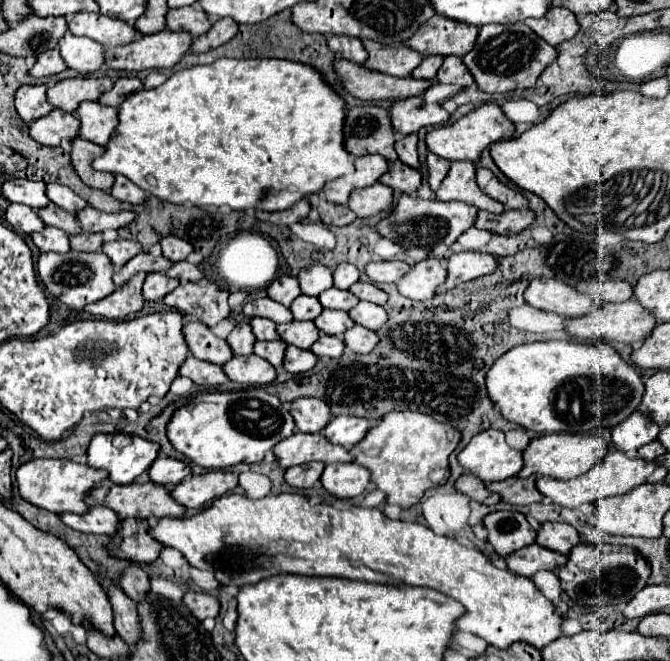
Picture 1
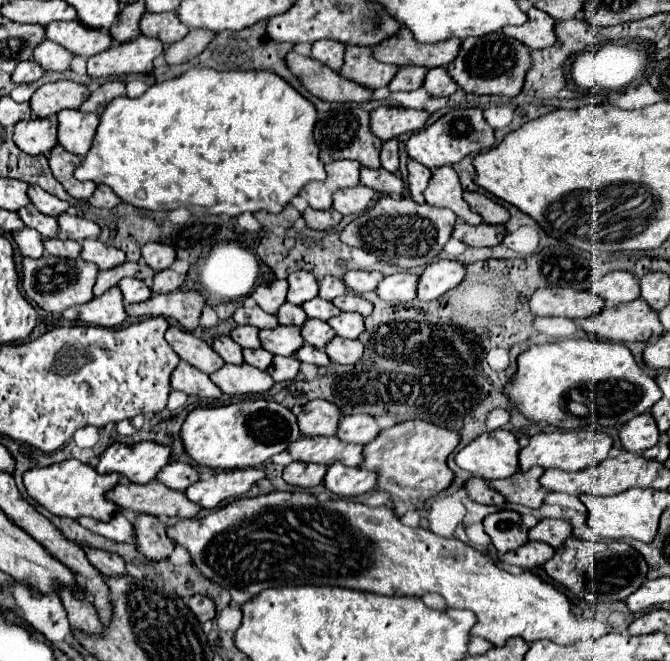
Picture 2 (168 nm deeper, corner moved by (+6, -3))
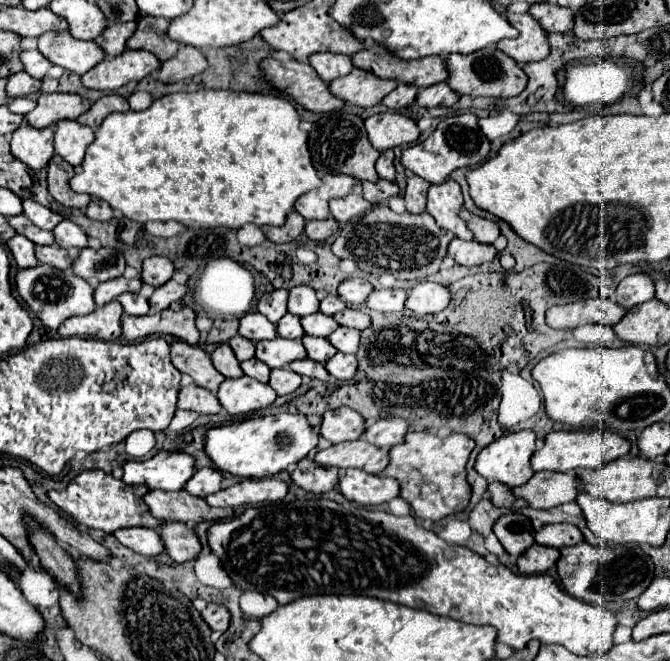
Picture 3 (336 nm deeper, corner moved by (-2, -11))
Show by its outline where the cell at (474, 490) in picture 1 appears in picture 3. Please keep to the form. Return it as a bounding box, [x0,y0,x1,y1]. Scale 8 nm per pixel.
[489,482,515,508]

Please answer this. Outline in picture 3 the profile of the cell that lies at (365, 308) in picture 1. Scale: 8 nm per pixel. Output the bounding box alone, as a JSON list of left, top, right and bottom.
[327,328,359,354]

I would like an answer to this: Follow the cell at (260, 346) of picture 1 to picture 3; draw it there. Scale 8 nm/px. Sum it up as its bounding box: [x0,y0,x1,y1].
[241,358,271,382]

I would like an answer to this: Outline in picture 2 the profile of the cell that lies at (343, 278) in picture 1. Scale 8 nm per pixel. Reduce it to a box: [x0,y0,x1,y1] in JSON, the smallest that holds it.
[319,276,345,300]

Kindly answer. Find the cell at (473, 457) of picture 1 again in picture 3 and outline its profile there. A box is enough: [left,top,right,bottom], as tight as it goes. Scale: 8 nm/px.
[475,430,535,488]

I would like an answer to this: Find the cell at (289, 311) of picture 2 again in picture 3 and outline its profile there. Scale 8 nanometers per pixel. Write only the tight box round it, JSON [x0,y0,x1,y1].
[277,314,303,338]

